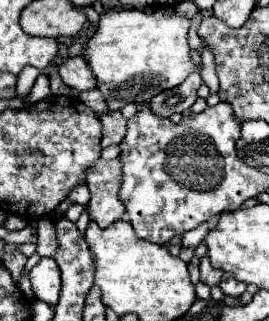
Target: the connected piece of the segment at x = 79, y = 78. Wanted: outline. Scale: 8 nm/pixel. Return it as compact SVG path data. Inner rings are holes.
M83 56L69 58L59 68L59 76L69 88L73 88L77 92L87 92L87 90L95 88L95 76L91 74L91 68L87 66L87 60Z

